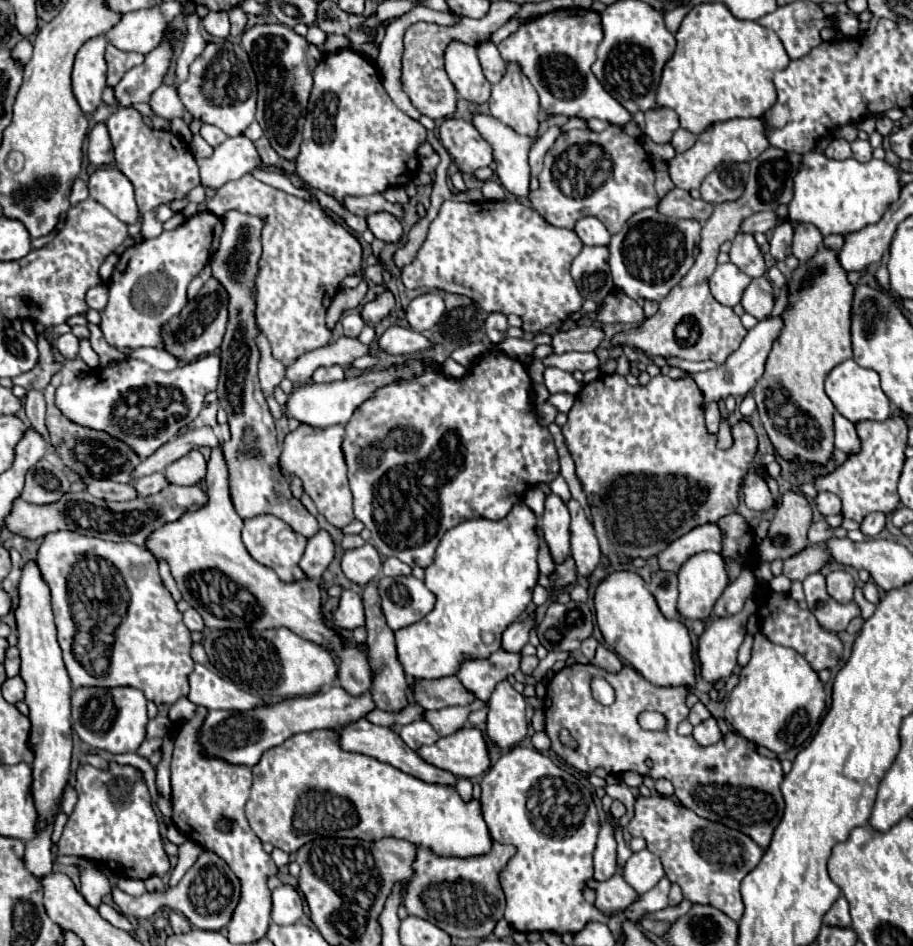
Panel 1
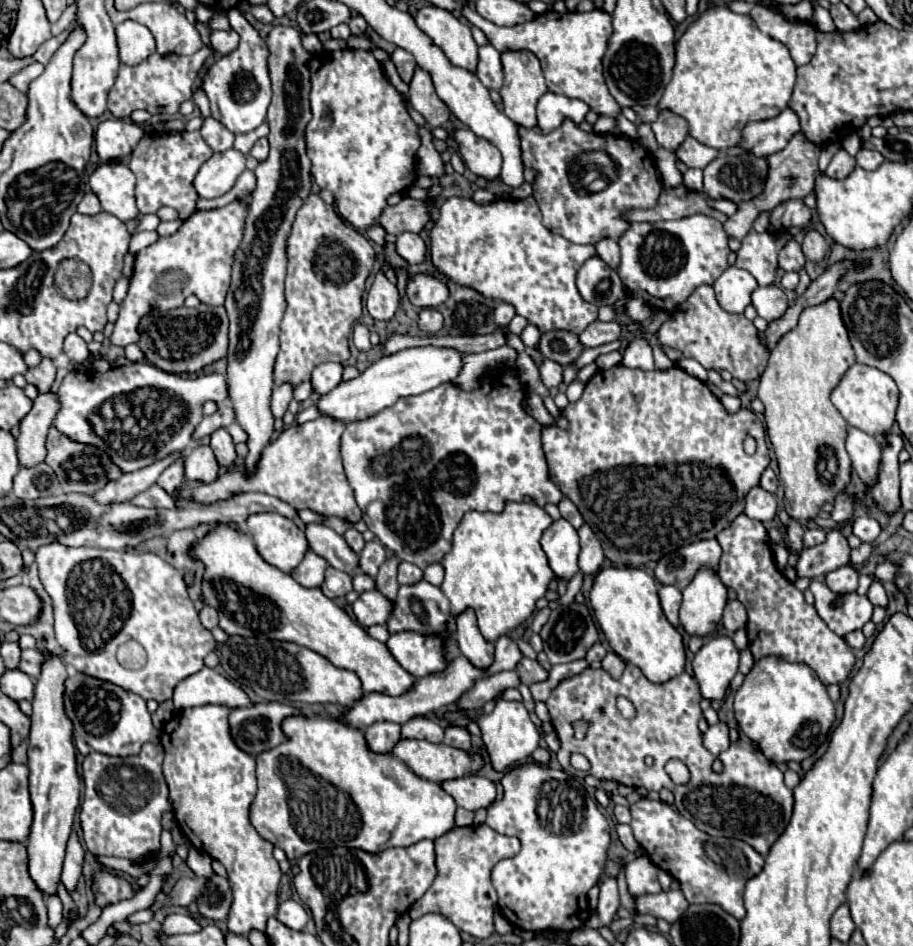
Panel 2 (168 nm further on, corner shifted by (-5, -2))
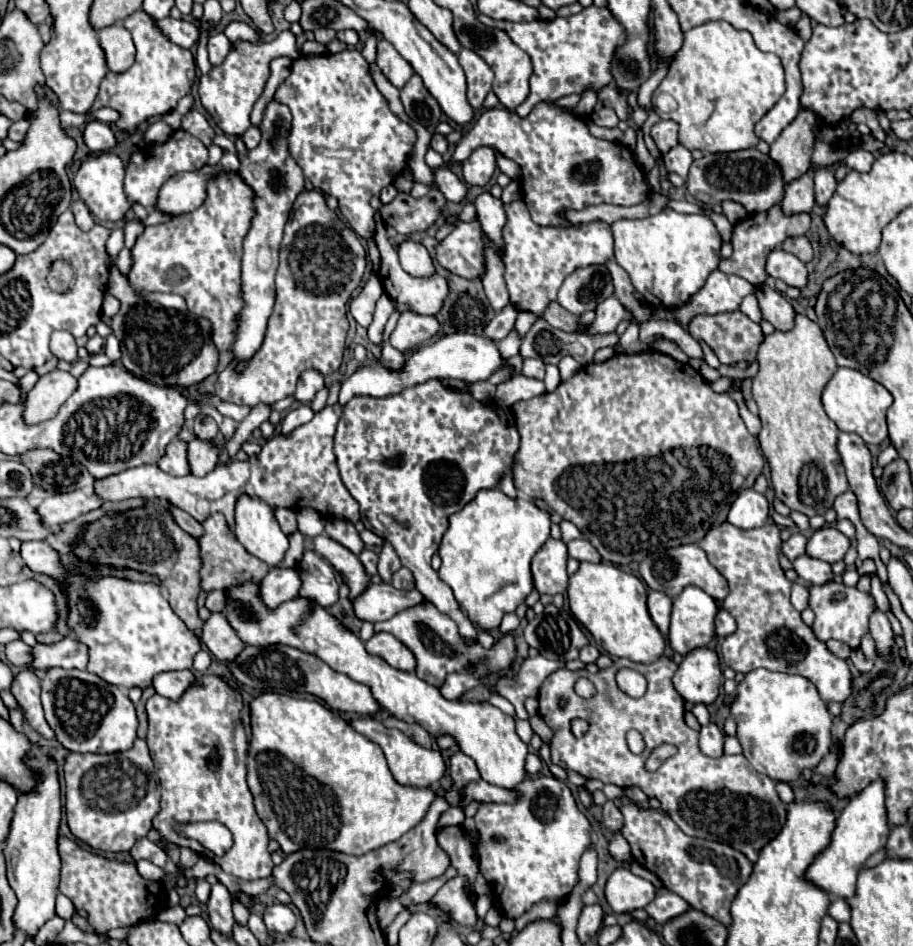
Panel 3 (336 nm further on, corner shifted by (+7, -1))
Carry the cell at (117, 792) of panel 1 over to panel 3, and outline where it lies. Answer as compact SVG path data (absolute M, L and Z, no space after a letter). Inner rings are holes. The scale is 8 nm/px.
M136 740L128 752L122 754L74 754L66 758L66 818L70 832L94 850L102 852L128 852L136 840L144 838L152 828L152 818L160 810L158 782L154 778L152 758L148 754L146 740Z

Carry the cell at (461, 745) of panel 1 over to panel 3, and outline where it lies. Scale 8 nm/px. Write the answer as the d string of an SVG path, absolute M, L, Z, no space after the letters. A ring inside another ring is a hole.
M358 718L358 720L350 722L350 726L382 748L382 752L384 752L384 756L388 760L388 768L392 770L392 776L394 776L394 780L398 784L424 788L424 786L436 784L444 776L446 762L444 762L444 756L442 756L440 748L418 746L412 738L406 738L406 734L402 734L400 730L390 730L390 728L386 728L382 722L374 720L374 718Z

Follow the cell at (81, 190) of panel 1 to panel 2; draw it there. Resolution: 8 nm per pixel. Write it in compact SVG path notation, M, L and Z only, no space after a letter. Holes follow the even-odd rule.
M86 193L82 203L78 205L78 213L84 213L84 215L98 215L102 209L100 209L100 201L94 193Z

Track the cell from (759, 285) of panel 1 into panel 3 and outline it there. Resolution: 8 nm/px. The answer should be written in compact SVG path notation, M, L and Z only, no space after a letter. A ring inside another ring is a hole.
M762 284L754 288L754 294L758 298L760 304L760 312L762 318L768 320L776 330L790 330L794 324L794 308L790 306L790 302L786 300L784 294L780 294L778 290Z

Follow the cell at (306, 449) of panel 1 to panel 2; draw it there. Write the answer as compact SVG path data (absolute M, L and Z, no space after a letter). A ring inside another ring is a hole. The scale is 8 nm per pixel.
M320 417L302 425L290 425L276 441L264 447L254 471L248 473L244 463L234 463L216 481L184 481L170 495L174 499L192 499L202 505L214 505L242 493L266 493L288 503L296 511L312 509L324 517L334 515L348 523L358 523L362 519L362 509L354 501L354 491L350 491L340 457L340 437L344 429L346 425L334 417Z

